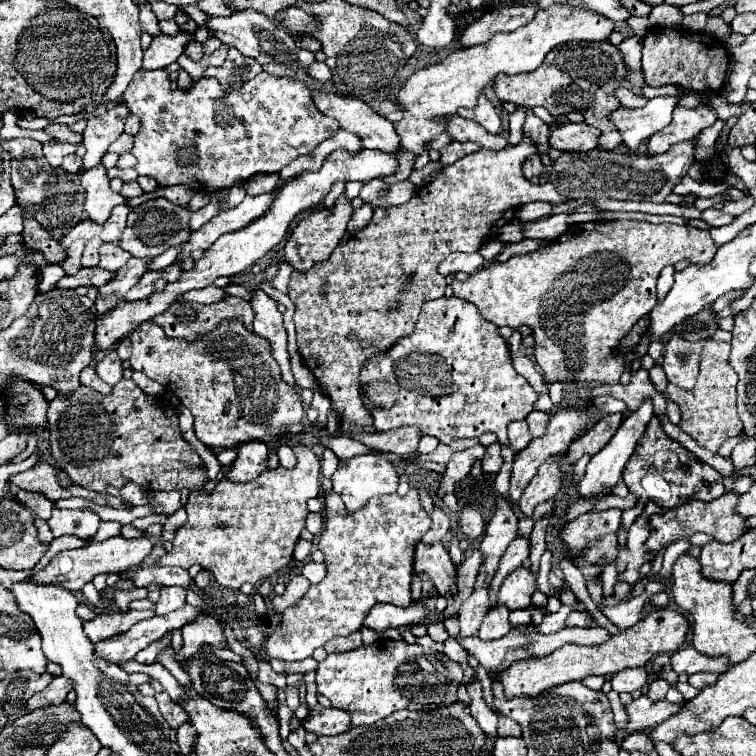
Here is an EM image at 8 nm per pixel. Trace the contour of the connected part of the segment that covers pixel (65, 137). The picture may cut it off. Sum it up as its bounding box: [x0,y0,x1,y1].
[43,124,83,144]

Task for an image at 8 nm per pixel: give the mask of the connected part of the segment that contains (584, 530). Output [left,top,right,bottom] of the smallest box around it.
[561,510,621,556]

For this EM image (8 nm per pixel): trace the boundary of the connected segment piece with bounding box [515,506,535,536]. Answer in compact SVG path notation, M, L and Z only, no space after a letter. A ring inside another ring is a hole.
M515 506L515 514L519 516L519 536L529 536L531 530L533 530L533 518L525 518L521 512L519 512L519 506Z

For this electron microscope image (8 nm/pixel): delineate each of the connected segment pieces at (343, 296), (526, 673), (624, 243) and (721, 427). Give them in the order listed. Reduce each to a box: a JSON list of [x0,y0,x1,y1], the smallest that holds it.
[[289,136,575,436],[495,610,687,698],[453,220,717,384],[665,340,743,452]]

